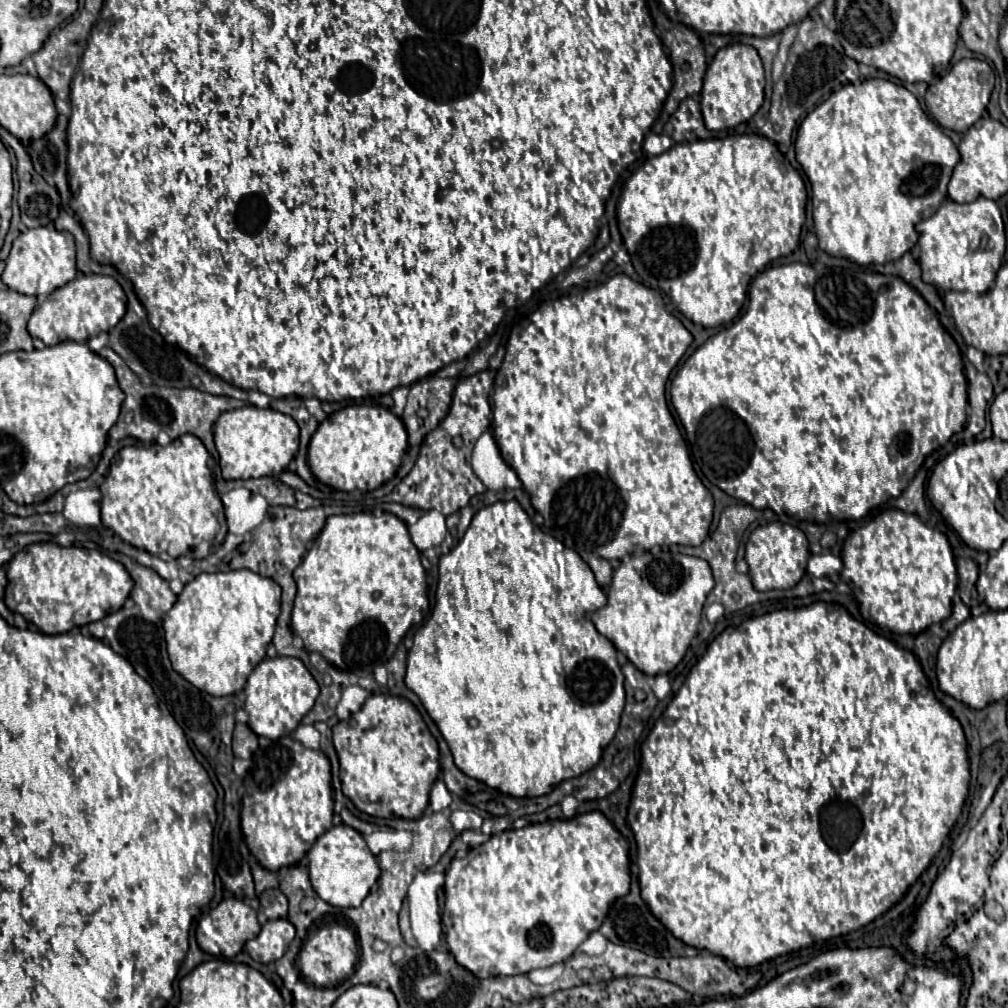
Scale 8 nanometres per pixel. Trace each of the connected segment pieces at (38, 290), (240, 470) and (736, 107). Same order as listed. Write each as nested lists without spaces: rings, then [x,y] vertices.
[[[35,227],[21,233],[13,241],[13,249],[7,257],[7,265],[3,271],[3,283],[21,295],[47,297],[55,289],[73,281],[75,275],[75,239],[71,237],[71,233],[55,231],[49,227]]]
[[[249,405],[219,417],[215,423],[215,447],[219,451],[223,479],[279,477],[299,449],[299,427],[289,415]]]
[[[737,43],[719,49],[713,63],[707,69],[701,89],[701,113],[707,129],[719,131],[749,121],[763,105],[763,89],[765,89],[765,73],[761,57],[755,47]]]

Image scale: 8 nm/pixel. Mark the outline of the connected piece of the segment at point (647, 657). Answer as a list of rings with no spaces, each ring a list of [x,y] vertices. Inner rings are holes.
[[[657,547],[621,561],[607,593],[609,603],[595,611],[591,619],[597,631],[639,671],[647,675],[669,673],[685,657],[691,639],[697,635],[701,609],[713,585],[707,561]]]

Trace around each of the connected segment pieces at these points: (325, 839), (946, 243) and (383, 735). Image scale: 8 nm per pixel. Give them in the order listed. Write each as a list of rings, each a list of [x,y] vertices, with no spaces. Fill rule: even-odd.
[[[337,825],[323,833],[309,849],[307,859],[315,893],[333,907],[359,907],[361,901],[367,897],[371,885],[379,877],[379,865],[375,855],[367,849],[361,833],[347,825]]]
[[[979,197],[973,203],[959,205],[951,199],[945,199],[935,215],[931,215],[929,219],[923,219],[917,225],[917,231],[921,233],[919,265],[923,271],[925,283],[929,283],[941,291],[969,291],[969,293],[985,293],[995,283],[995,273],[1004,261],[1006,249],[1004,222],[995,201]]]
[[[369,695],[359,713],[351,715],[351,721],[339,721],[333,727],[333,745],[339,755],[339,779],[343,785],[343,795],[353,801],[353,805],[367,815],[381,819],[419,819],[427,805],[433,783],[439,777],[439,747],[429,727],[425,725],[421,713],[415,705],[403,697],[395,695]]]

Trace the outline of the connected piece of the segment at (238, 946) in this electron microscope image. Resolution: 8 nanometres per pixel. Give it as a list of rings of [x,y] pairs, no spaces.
[[[231,897],[231,899],[221,901],[207,915],[203,915],[203,919],[199,921],[199,927],[197,927],[197,943],[209,955],[232,959],[239,951],[242,951],[243,945],[251,937],[257,937],[259,935],[259,929],[261,929],[261,925],[257,921],[257,913],[245,901]]]

